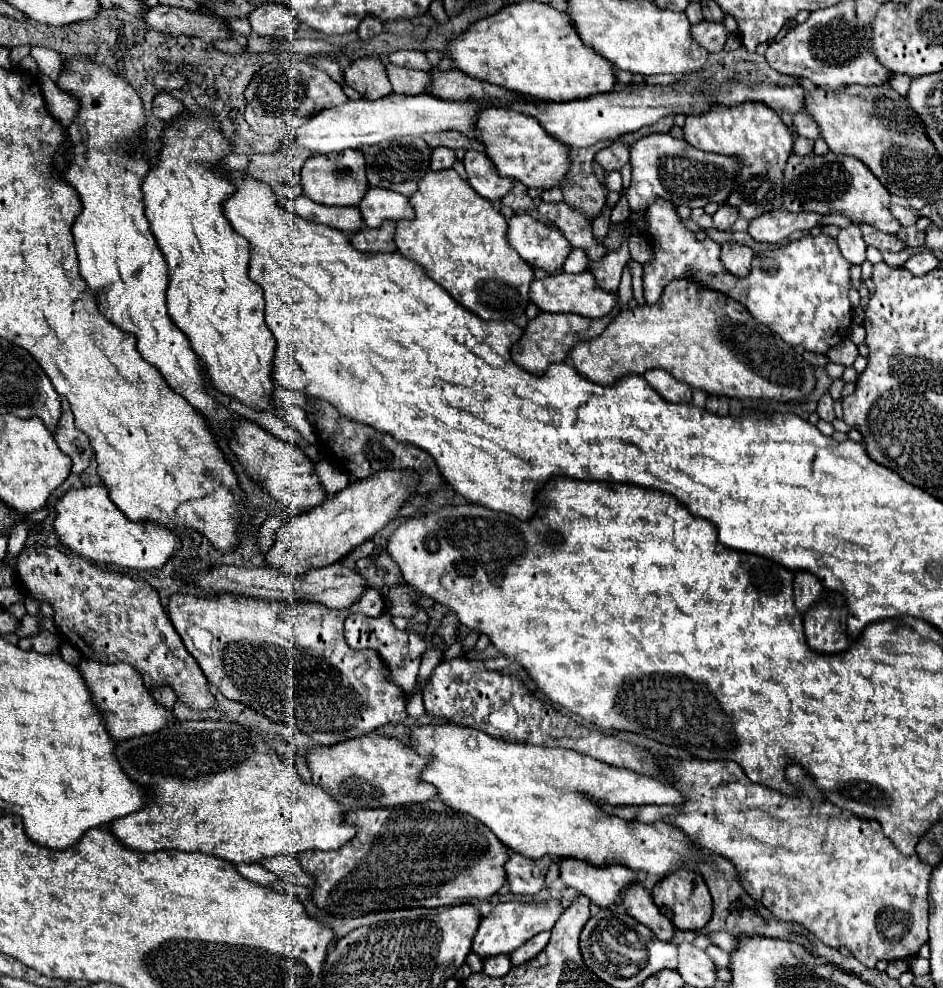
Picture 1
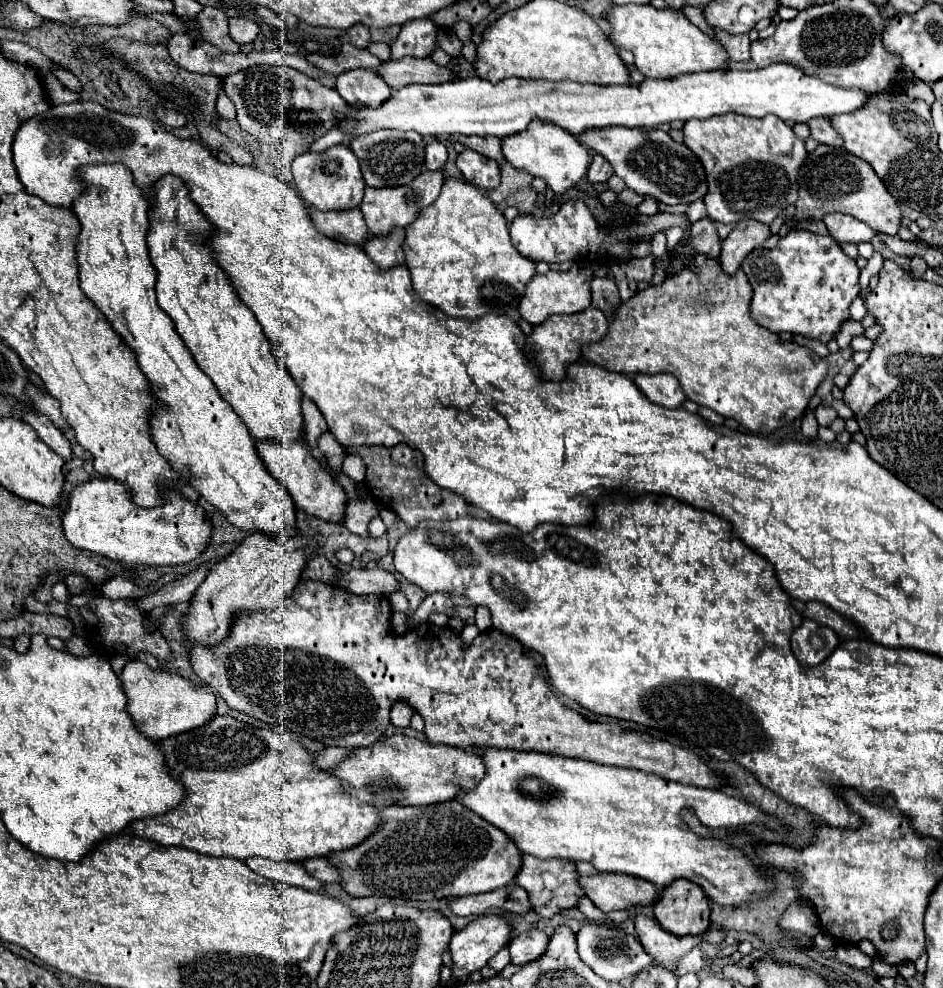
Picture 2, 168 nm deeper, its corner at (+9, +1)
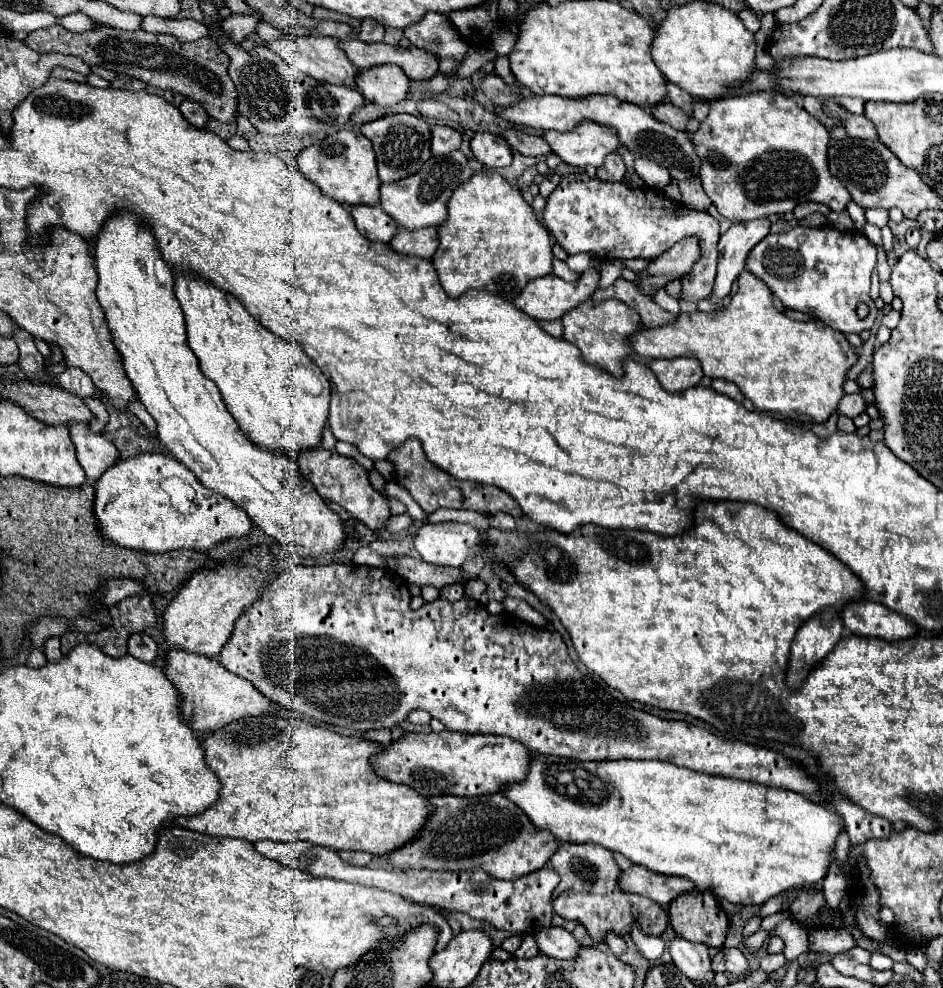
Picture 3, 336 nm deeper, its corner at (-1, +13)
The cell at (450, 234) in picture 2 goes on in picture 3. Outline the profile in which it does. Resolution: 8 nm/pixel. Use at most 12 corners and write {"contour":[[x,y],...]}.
{"contour":[[474,174],[448,200],[432,256],[452,298],[514,300],[552,272],[520,190]]}

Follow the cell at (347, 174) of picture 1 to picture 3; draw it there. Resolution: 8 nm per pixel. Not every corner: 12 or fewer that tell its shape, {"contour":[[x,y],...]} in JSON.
{"contour":[[340,130],[298,154],[340,204],[376,204],[372,142]]}

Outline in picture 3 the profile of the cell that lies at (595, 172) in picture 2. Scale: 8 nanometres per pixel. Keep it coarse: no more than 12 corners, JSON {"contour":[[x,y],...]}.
{"contour":[[620,152],[608,154],[598,168],[604,182],[620,182],[626,172]]}

